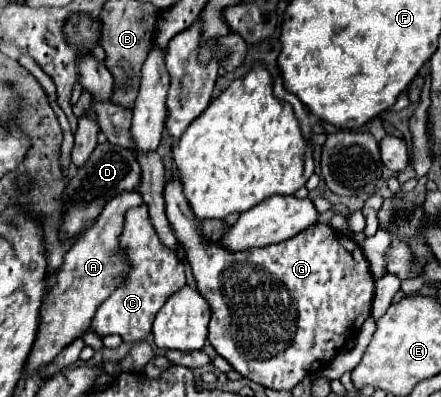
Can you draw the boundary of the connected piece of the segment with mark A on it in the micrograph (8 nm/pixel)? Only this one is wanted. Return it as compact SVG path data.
M135 191L119 193L117 197L113 197L99 219L67 251L63 265L57 269L55 285L47 291L39 309L41 317L37 337L25 363L27 375L35 375L41 367L49 365L57 357L57 353L61 353L71 341L83 337L95 317L97 307L117 289L117 285L129 271L123 255L119 253L119 233L123 229L125 211L139 205L141 201L141 195Z

